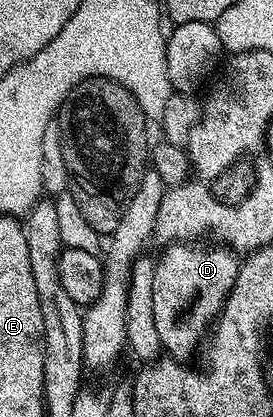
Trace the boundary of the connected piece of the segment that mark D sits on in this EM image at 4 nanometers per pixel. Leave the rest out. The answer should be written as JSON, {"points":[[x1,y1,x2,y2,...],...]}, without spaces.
{"points":[[174,242,164,247,165,255,156,259,151,280,151,297,155,311,155,328,159,331,162,351,168,357,189,360,193,353,200,351,207,331,217,321,217,316,225,306,225,297,233,290,237,282,239,258,224,244,190,244]]}

